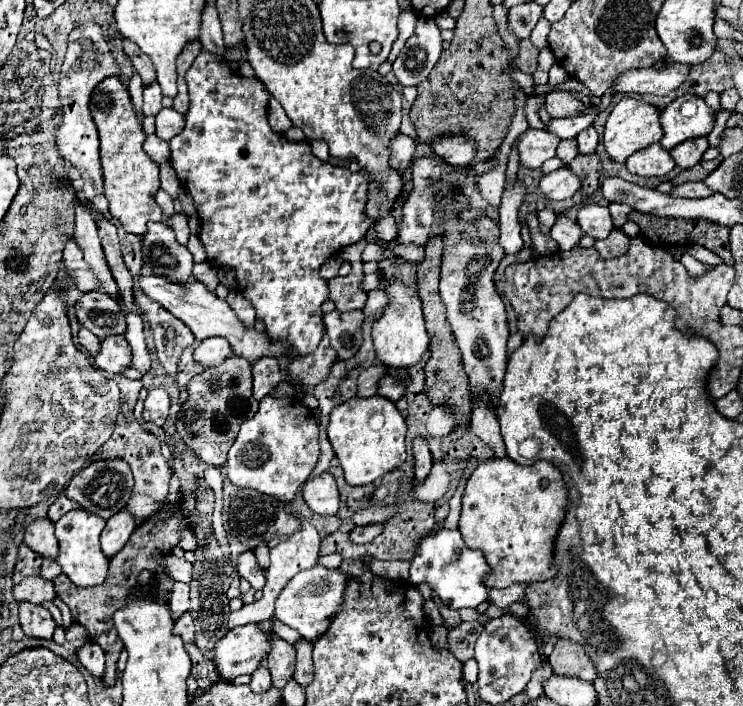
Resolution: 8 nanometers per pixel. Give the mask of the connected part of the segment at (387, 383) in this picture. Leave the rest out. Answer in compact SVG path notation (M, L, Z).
M384 376L384 378L380 378L378 394L384 396L384 398L388 398L388 400L392 400L392 402L396 402L400 396L404 396L404 386L402 386L402 382L398 382L396 378Z

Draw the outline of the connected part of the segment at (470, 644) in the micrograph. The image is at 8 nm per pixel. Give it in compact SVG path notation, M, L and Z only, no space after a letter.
M462 622L458 628L452 628L448 634L448 648L460 660L466 662L474 656L474 642L480 636L484 626L480 622Z

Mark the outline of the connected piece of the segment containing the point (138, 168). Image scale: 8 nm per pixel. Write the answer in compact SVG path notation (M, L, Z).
M108 76L94 88L90 112L100 134L100 164L110 214L122 222L126 232L146 234L146 222L162 220L162 210L154 200L154 194L160 188L158 164L142 150L146 134L142 132L142 124L136 120L130 94L118 76Z

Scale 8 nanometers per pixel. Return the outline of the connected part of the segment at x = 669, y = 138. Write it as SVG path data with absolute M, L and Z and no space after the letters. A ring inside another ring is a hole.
M686 94L660 112L660 124L664 130L660 144L664 150L672 150L684 140L708 136L714 128L714 110L708 108L700 96Z

